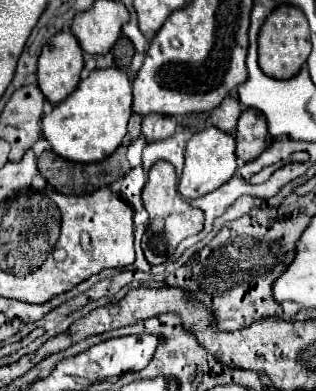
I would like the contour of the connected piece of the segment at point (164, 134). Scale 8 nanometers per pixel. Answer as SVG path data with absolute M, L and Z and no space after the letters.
M147 114L143 116L143 136L147 138L147 142L155 142L155 140L163 140L169 138L175 132L175 116L167 116L167 114Z

